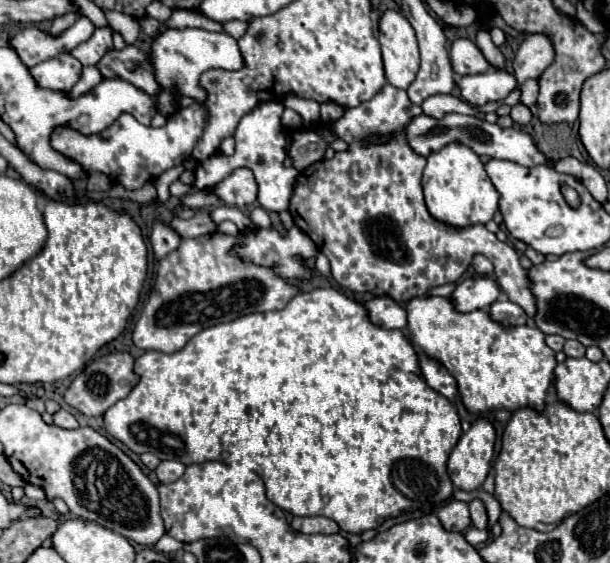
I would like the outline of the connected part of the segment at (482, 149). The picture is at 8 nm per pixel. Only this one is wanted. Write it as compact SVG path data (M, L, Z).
M447 114L443 120L435 120L431 116L417 116L411 120L411 124L407 126L407 142L409 146L421 154L421 156L429 156L429 152L437 152L443 146L447 146L449 142L459 140L461 144L473 148L473 152L477 152L479 156L489 156L489 158L497 158L497 160L509 160L509 162L517 162L521 166L533 168L539 164L547 164L547 166L555 166L555 162L551 158L547 158L533 142L533 138L521 130L521 128L501 128L499 124L489 124L485 120L479 120L477 116L463 116L463 114Z

